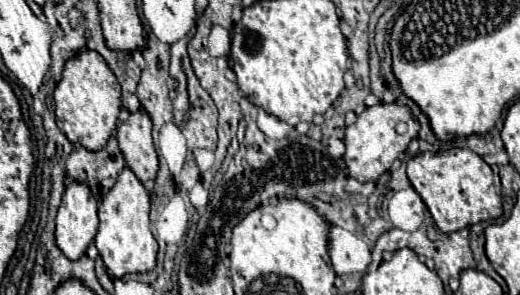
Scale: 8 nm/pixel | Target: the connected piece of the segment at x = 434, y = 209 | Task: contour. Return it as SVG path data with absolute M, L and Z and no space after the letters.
M451 148L441 152L421 152L407 162L407 176L415 192L427 204L441 232L455 232L483 220L493 220L503 214L501 190L493 182L489 164L469 148Z

